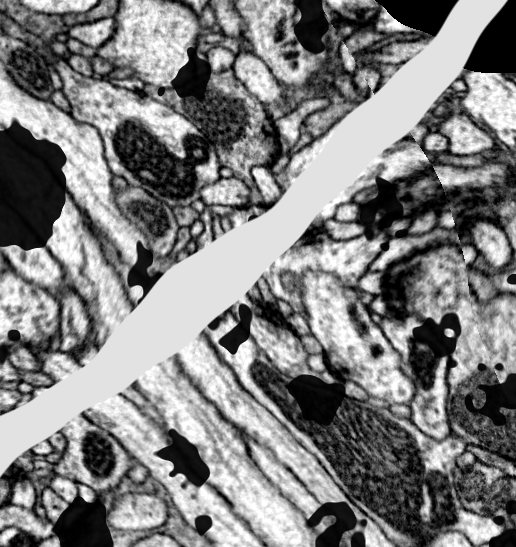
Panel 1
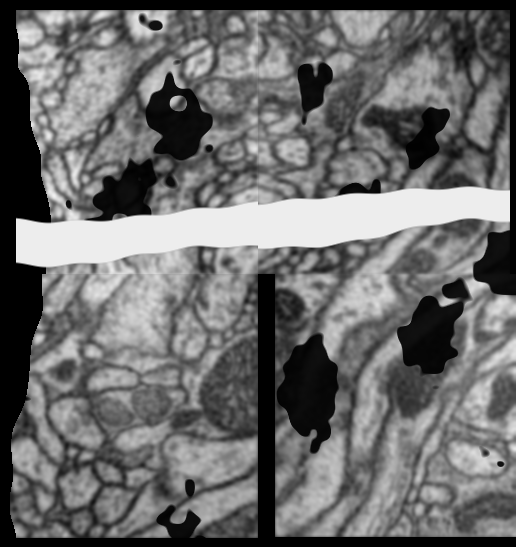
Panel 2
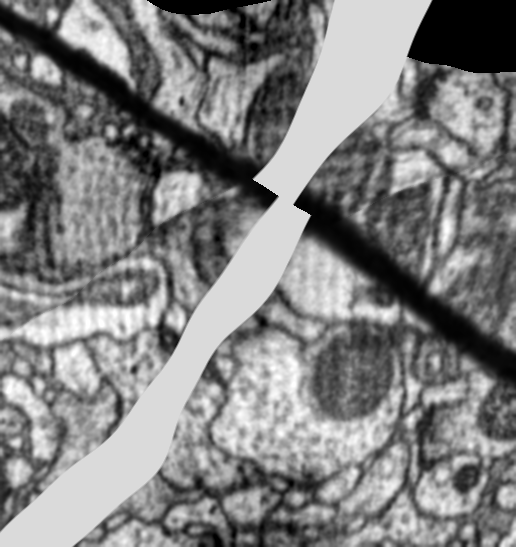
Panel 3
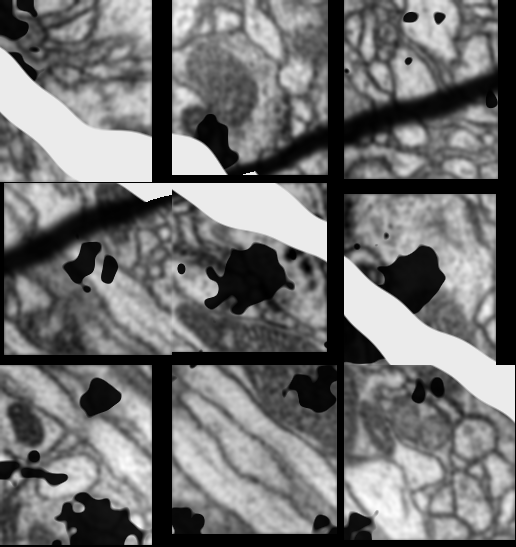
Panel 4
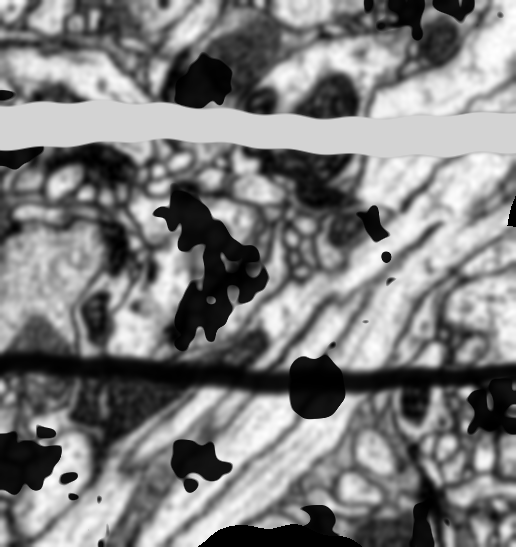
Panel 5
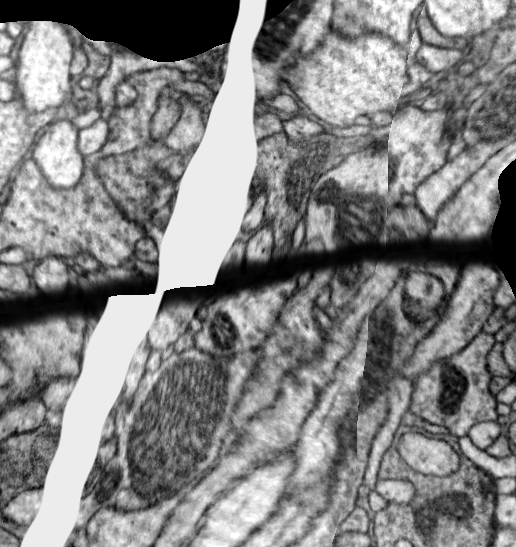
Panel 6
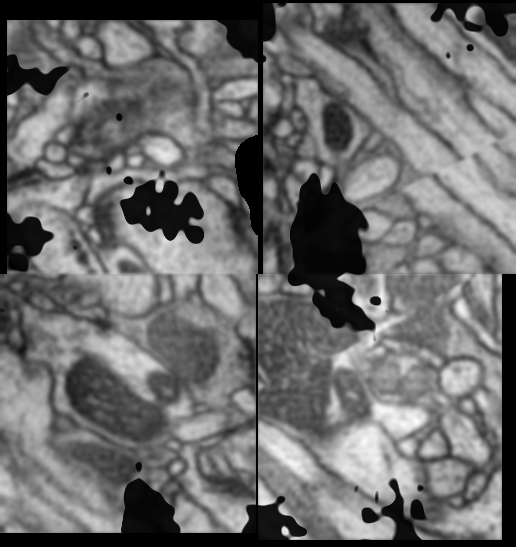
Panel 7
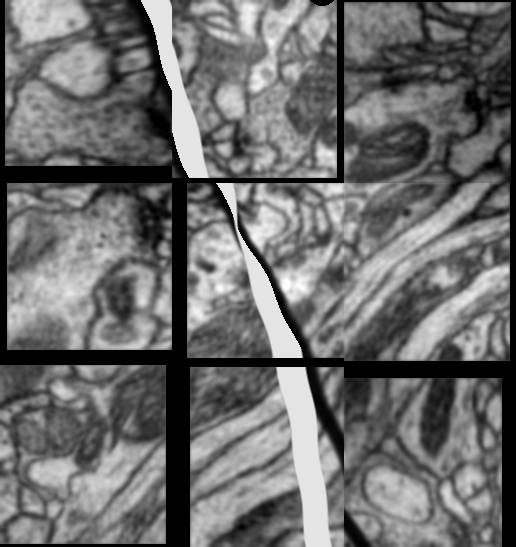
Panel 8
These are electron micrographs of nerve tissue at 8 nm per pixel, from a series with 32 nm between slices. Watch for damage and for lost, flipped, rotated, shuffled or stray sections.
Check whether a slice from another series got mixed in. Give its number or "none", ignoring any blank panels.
3

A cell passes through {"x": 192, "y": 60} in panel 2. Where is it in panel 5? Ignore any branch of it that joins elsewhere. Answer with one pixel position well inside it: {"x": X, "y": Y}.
{"x": 77, "y": 23}

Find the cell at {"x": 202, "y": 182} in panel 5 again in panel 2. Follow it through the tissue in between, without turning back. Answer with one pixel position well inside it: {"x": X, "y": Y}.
{"x": 294, "y": 150}

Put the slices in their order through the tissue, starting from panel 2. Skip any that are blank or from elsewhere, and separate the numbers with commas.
2, 6, 8, 4, 7, 1, 5

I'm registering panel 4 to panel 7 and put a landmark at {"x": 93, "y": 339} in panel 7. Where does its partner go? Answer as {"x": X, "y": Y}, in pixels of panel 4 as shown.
{"x": 122, "y": 100}

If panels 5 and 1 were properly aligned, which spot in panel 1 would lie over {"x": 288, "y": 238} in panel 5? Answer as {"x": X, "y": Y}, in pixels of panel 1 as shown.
{"x": 199, "y": 229}

